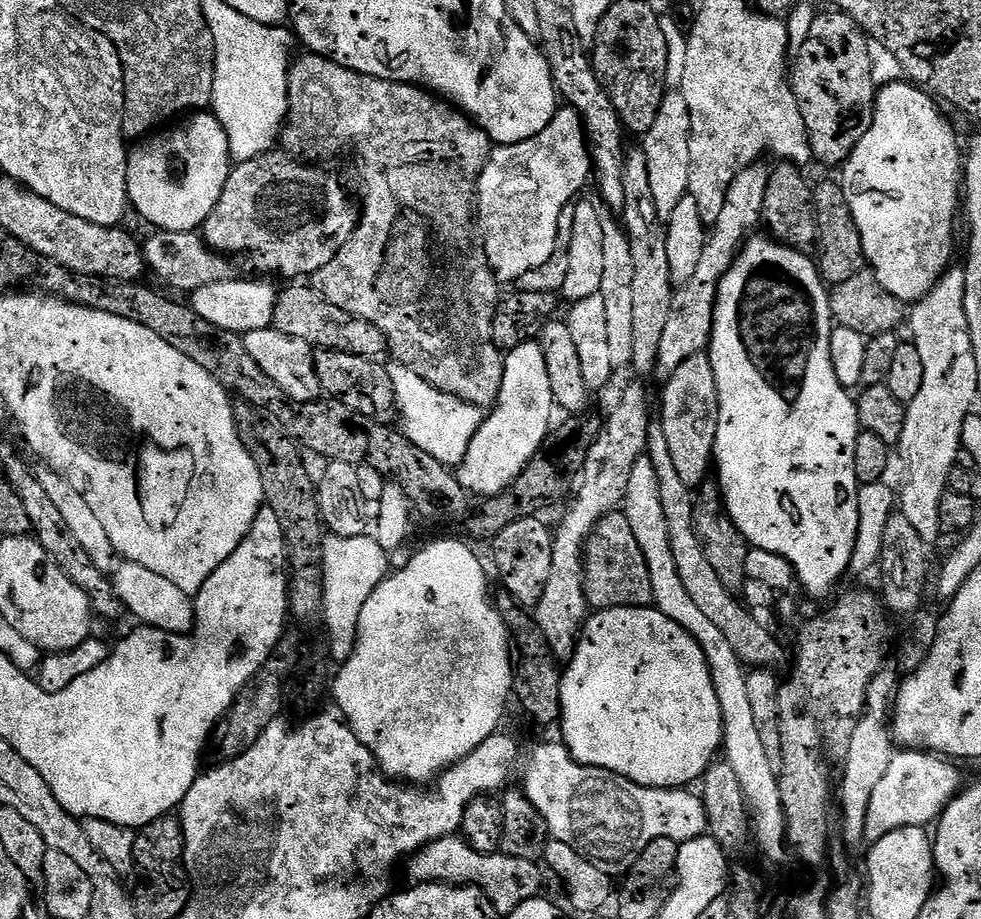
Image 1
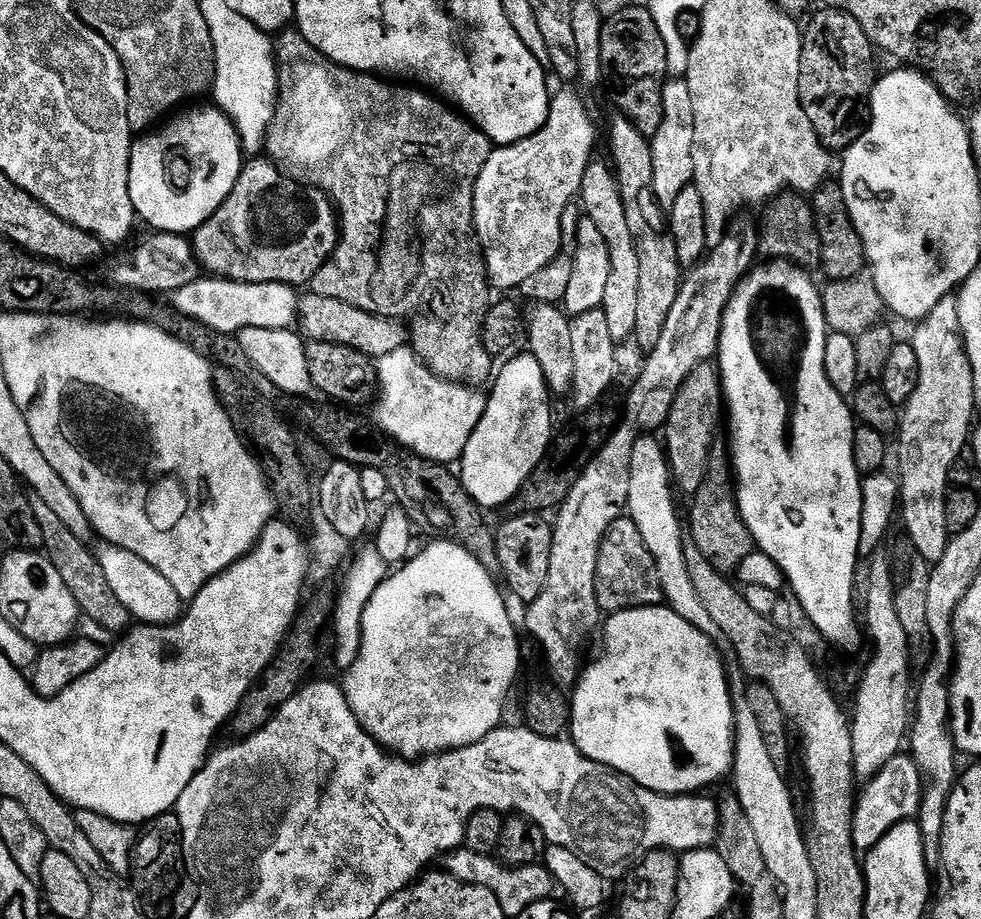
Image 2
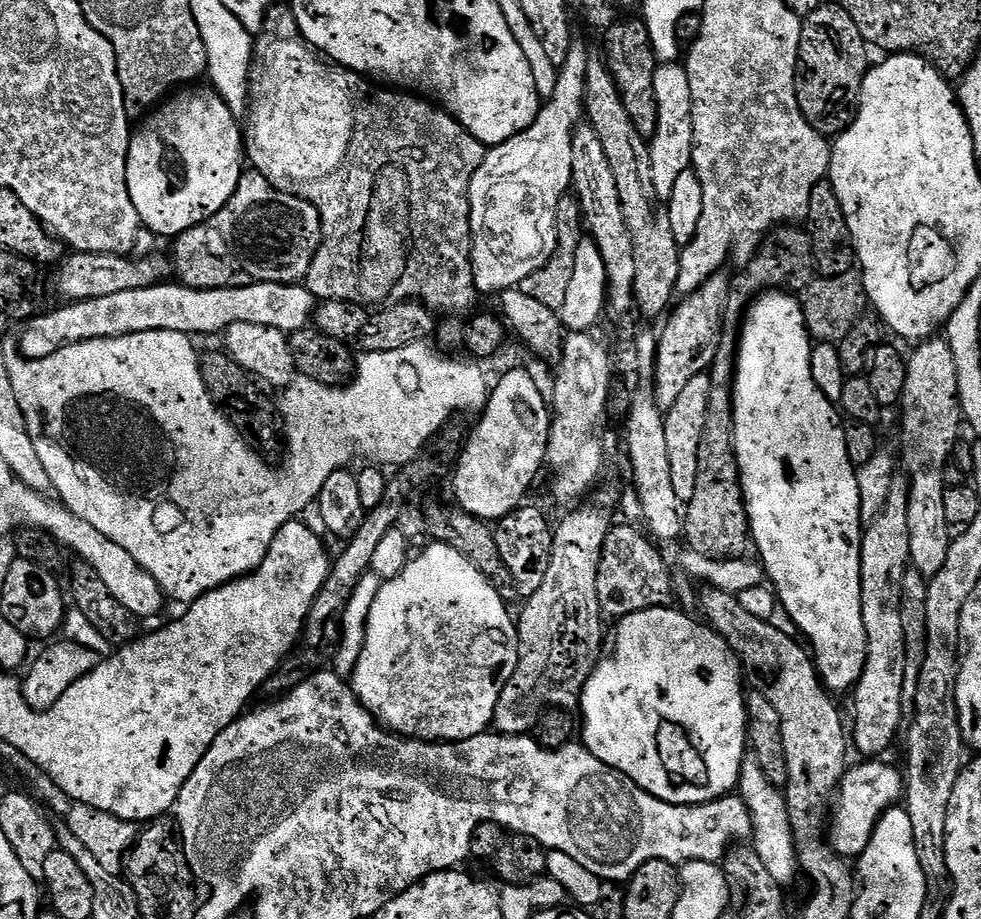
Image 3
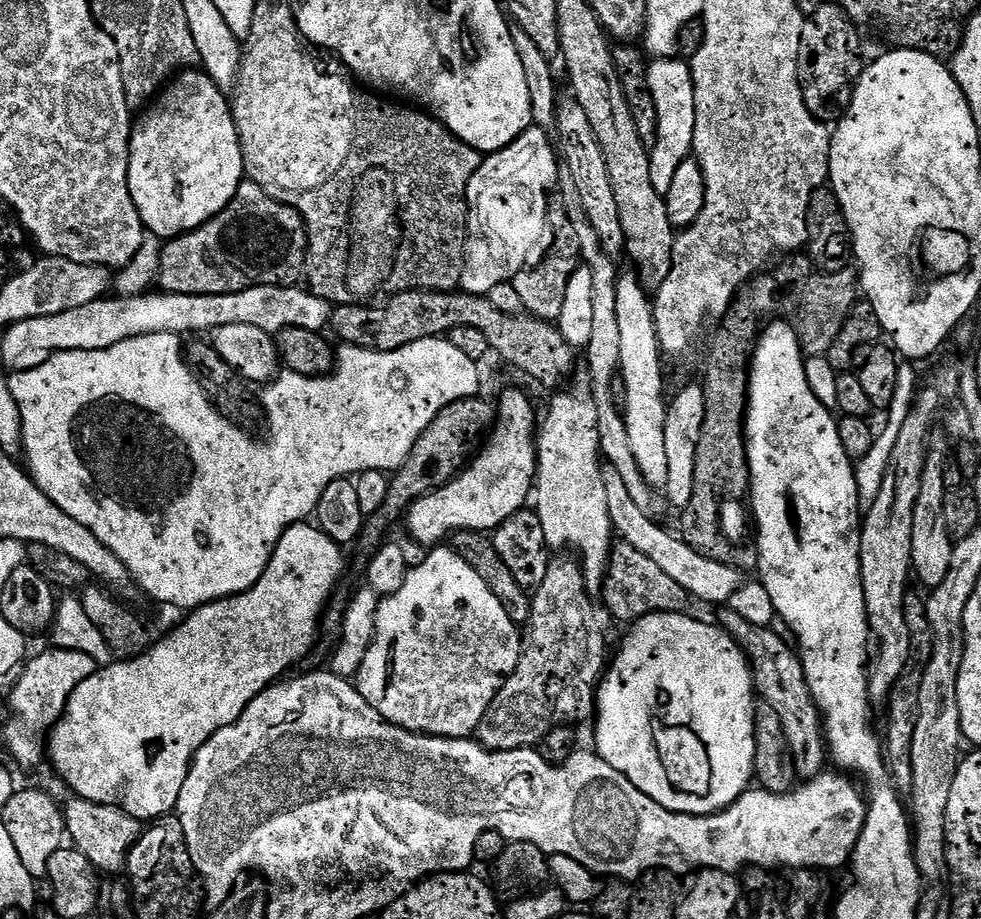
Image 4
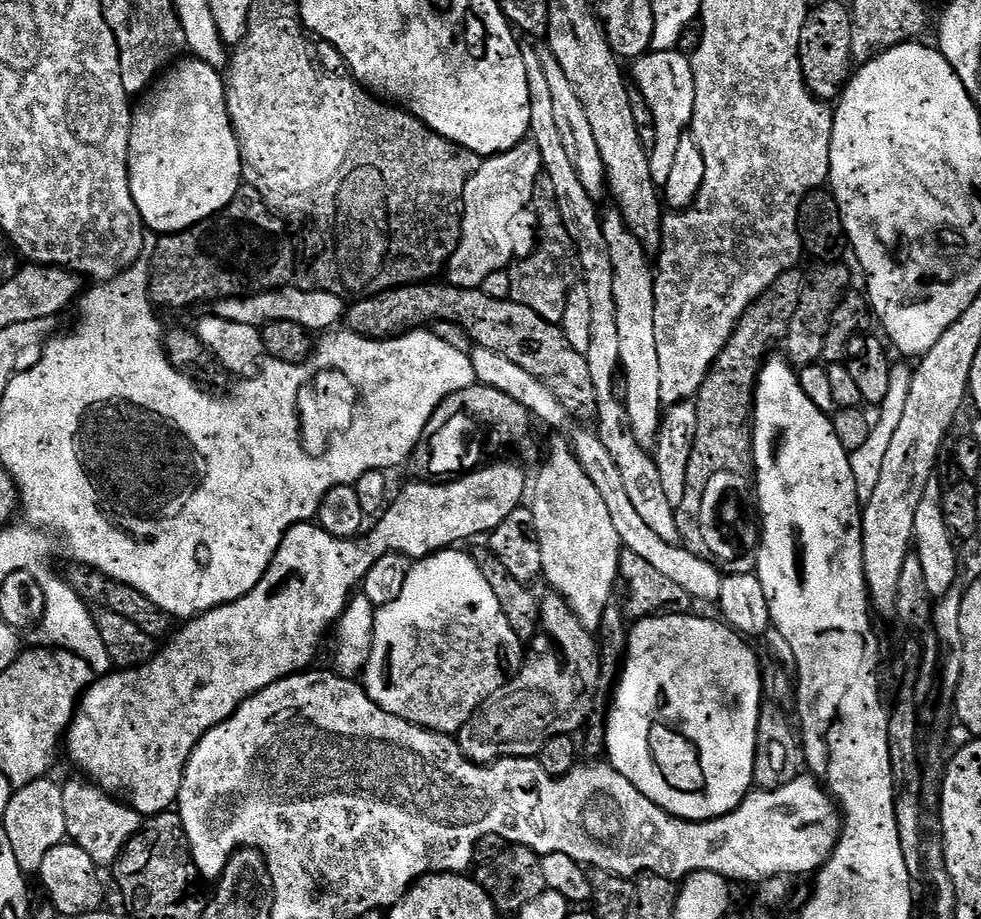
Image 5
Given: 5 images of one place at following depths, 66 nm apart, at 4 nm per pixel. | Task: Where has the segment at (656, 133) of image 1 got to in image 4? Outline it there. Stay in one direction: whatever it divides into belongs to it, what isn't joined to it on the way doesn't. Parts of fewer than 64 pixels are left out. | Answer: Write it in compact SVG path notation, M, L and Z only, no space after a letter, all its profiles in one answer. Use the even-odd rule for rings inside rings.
M680 58L653 59L648 66L648 81L650 94L654 98L654 110L658 110L658 134L656 144L650 151L650 182L654 182L654 190L658 190L663 197L670 190L678 166L693 155L696 111L692 65Z

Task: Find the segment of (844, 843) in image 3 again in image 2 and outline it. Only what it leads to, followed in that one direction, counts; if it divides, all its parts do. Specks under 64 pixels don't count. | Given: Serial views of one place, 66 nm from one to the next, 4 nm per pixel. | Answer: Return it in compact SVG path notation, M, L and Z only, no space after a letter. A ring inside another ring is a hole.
M901 754L886 762L880 773L861 788L852 809L852 844L857 853L867 854L894 826L919 817L922 781L911 755Z

